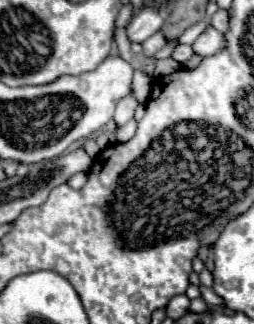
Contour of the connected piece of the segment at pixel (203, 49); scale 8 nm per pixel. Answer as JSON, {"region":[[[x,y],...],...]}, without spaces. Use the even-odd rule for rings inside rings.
{"region":[[[212,25],[206,27],[206,31],[194,41],[192,49],[194,53],[202,55],[202,57],[208,57],[208,55],[214,55],[218,53],[220,49],[224,47],[224,35],[220,31],[216,31]]]}

